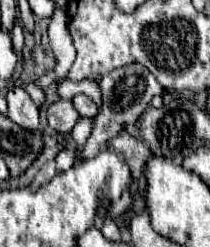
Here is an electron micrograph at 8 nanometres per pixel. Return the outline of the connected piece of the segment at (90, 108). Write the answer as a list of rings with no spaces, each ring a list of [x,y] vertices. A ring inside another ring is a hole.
[[[76,95],[72,103],[74,109],[80,113],[80,117],[94,117],[98,113],[98,105],[88,95]]]

